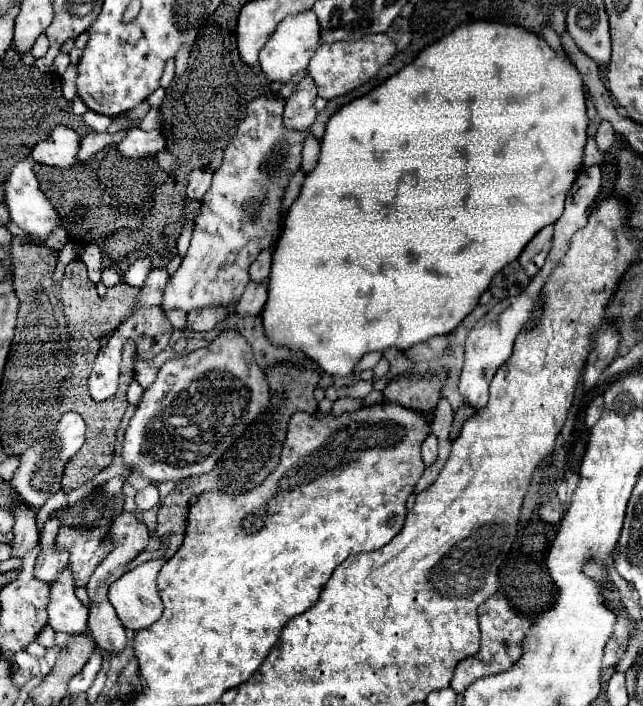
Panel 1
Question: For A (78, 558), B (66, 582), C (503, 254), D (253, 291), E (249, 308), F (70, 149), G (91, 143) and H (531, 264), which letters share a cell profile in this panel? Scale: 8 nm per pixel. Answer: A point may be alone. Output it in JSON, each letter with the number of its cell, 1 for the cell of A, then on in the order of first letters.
{"A":1,"B":2,"C":3,"D":4,"E":4,"F":5,"G":6,"H":7}

